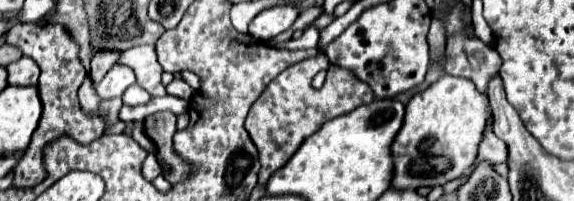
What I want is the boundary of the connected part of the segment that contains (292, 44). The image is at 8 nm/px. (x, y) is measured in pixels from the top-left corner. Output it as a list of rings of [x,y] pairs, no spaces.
[[[311,22],[307,24],[303,36],[299,40],[289,40],[283,44],[283,48],[289,48],[289,50],[301,50],[301,48],[317,48],[321,40],[321,30]]]

